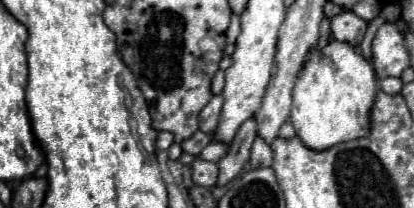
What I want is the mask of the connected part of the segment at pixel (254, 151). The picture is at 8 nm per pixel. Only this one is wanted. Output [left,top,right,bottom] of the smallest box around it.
[251,137,273,167]

